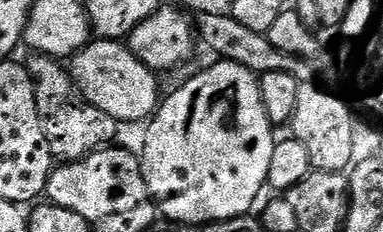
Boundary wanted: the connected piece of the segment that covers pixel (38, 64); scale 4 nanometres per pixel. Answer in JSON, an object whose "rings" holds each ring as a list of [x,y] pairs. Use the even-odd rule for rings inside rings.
{"rings":[[[34,54],[31,59],[25,63],[25,68],[34,78],[36,108],[54,159],[59,163],[79,162],[97,150],[109,147],[120,130],[119,122],[108,116],[108,112],[100,112],[100,108],[83,100],[69,69],[59,59],[49,58],[47,54]]]}

